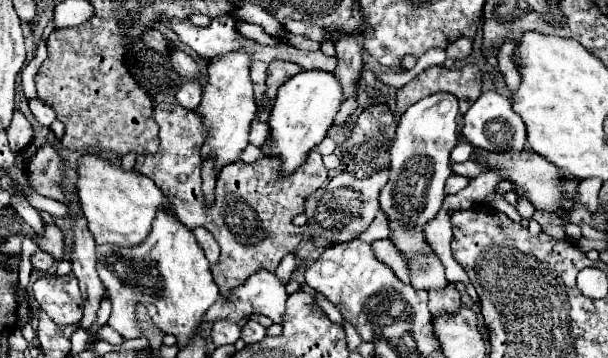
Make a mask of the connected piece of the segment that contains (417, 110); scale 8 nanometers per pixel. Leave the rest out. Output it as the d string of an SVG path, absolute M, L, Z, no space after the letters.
M436 92L430 98L422 98L414 106L410 106L398 122L396 138L390 146L390 178L388 184L380 190L380 208L390 222L390 240L404 254L410 266L410 286L416 290L442 290L448 286L444 276L444 266L436 252L430 248L424 226L438 214L444 202L444 182L452 174L450 170L450 152L456 146L456 116L458 116L458 100L450 92Z

